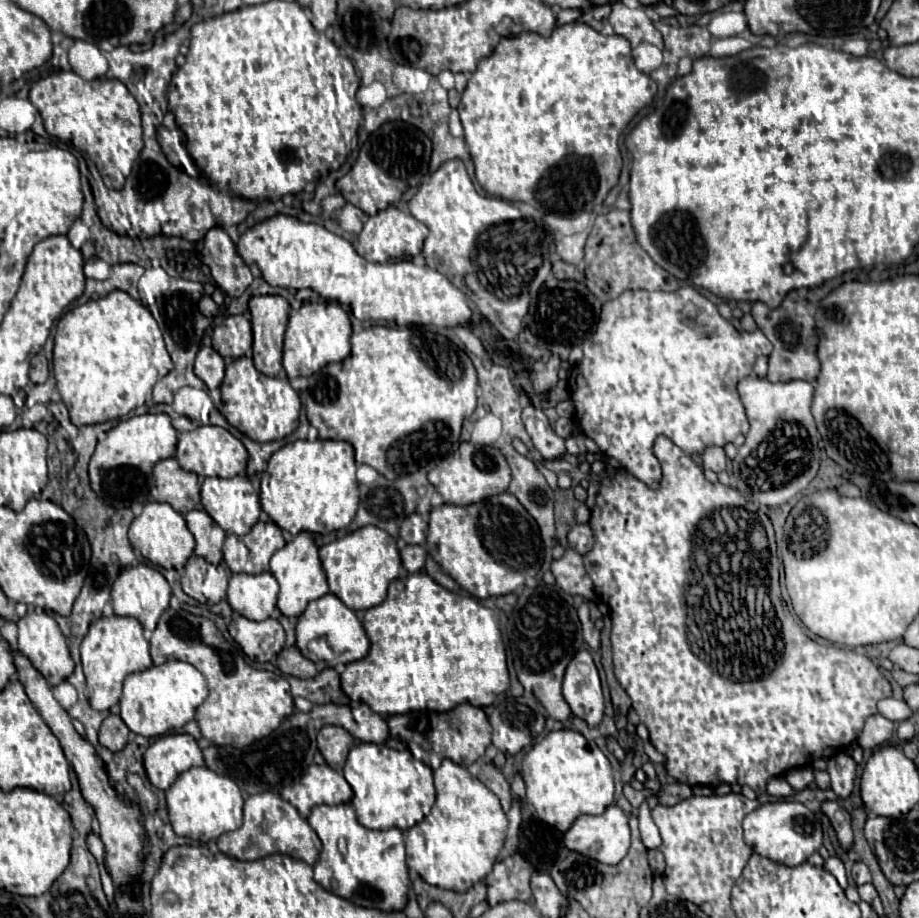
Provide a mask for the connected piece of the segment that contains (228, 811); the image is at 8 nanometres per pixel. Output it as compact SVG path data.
M207 766L181 772L165 792L169 820L177 836L187 836L197 842L217 840L223 832L237 830L243 824L243 796L239 786Z

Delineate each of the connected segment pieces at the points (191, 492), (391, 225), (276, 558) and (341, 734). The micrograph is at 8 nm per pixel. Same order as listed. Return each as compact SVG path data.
M175 458L157 462L151 476L155 482L150 490L152 501L167 502L183 516L199 508L199 478L197 474L183 470Z
M389 206L365 222L361 234L357 236L357 252L367 262L387 262L391 258L413 258L413 256L421 254L427 234L429 234L429 230L423 222L415 220L409 212Z
M311 532L297 534L289 544L285 544L281 550L277 550L277 554L273 554L271 574L277 578L277 582L281 586L277 608L281 610L281 614L285 614L289 618L297 618L311 600L317 600L329 592L327 578L325 578L325 572L323 572L323 566L319 560L319 548L317 548Z
M323 726L317 734L317 748L323 754L329 768L343 772L347 754L353 746L353 736L341 726Z

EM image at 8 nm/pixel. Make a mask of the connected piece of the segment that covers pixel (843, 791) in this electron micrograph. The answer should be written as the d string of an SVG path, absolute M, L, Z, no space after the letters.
M837 752L827 760L827 772L831 776L831 788L837 796L847 798L853 790L855 760L847 752Z

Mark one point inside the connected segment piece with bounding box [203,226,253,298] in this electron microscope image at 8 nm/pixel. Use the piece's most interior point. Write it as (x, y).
(230, 272)

